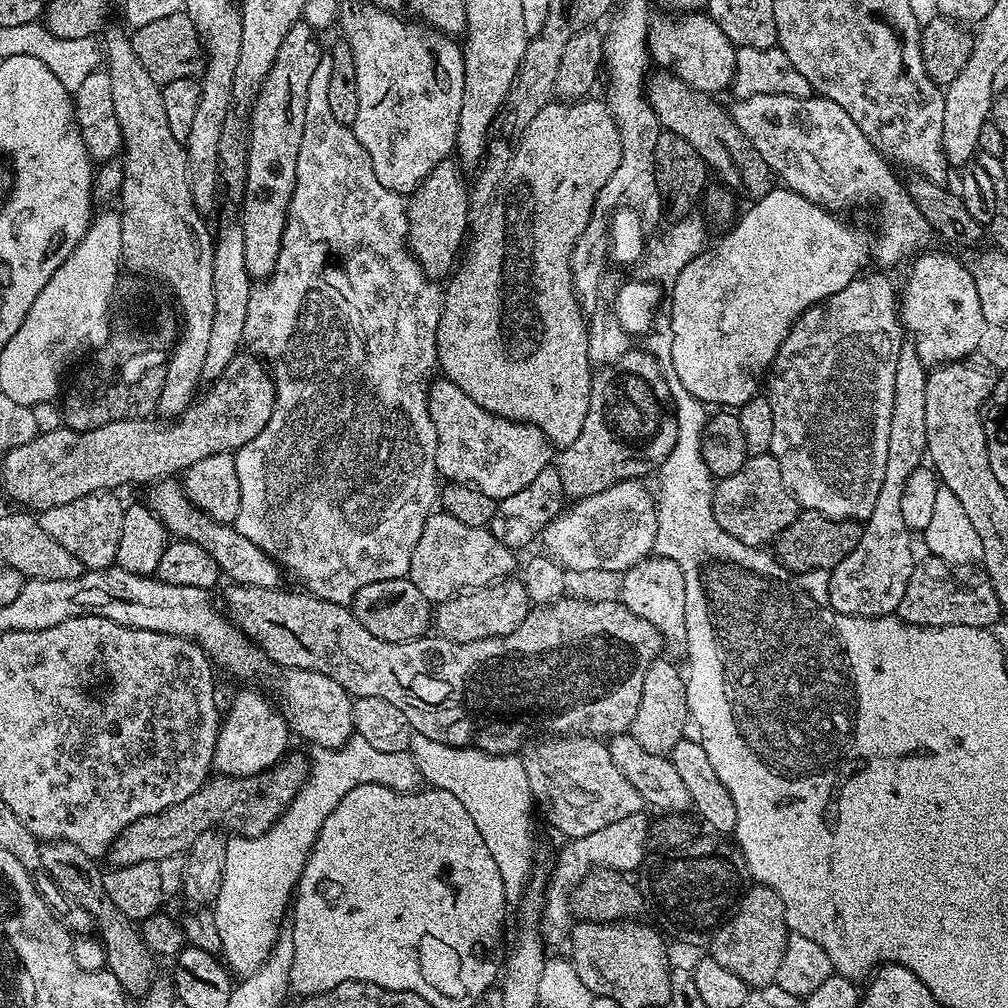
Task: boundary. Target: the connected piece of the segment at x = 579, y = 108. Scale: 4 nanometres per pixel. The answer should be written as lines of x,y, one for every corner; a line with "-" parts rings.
585,98
571,102
547,104
542,106
542,110
538,110
537,116
530,121
530,126
526,126
522,138
516,144
516,151
512,154
512,161
504,175
504,183
496,193
496,199
486,209
488,217
485,218
480,233
476,237
474,237
475,235
471,237
458,267
451,273
450,279
447,281
444,288
444,309
436,331
438,368
447,379
453,380
462,391
470,394
470,398
474,398
474,402
478,402
478,406
490,410
490,414
501,416
507,420
515,420
518,424
538,426
538,430
542,430
542,434
546,434
550,443
560,450
568,448
570,442
574,442
574,438
578,438
578,434
582,434
582,422
586,418
586,410
590,406
594,375
594,365
588,360
586,316
582,311
580,301
576,299
568,259
574,250
576,239
580,237
582,230
586,230
586,222
590,222
590,214
597,194
602,190
602,186
606,186
606,182
610,182
610,174
614,174
614,170
618,170
618,162
622,162
622,138
618,132
618,126
610,114
607,103
603,99
596,99

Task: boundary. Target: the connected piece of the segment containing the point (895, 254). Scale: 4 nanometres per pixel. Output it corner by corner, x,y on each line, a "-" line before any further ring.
750,94
739,97
735,103
736,105
730,108
732,120
754,146
754,150
762,154
762,162
766,162
769,173
783,187
802,194
802,198
806,198
811,204
827,208
829,212
837,214
844,214
847,208
856,208
859,204
869,204
870,207
876,208
874,260
876,256
878,263
900,264
904,259
907,261
915,257
917,253
931,245
928,243
934,240
932,227
910,198
905,181
899,180
892,173
893,165
869,142
866,134
862,134
862,130
854,126
854,118
850,118
850,114
846,114
846,110
838,106
838,102
830,102
830,98
815,94
811,96

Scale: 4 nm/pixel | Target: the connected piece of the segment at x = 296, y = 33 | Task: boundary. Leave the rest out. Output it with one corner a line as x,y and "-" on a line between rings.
306,23
290,26
286,38
282,38
282,46
278,54
274,54
274,64
270,66
270,74
262,82
259,94
252,102
250,123
248,127
248,165
246,178
242,185
240,213
238,219
242,226
242,242
246,242
246,270
253,281
263,282
272,275
278,262
278,250
282,242
282,234
286,226
286,214
290,206
290,198
294,194
294,182
298,172
298,150
302,146
302,126
306,126
306,90
310,90
310,77
318,66
318,58
322,48
316,41
317,33

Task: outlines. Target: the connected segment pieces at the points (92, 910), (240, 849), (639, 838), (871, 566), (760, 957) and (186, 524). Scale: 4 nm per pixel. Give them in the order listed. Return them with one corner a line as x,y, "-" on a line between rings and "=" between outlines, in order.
65,840
44,842
39,847
39,867
49,872
55,884
92,916
95,935
104,943
106,950
107,971
112,972
114,978
118,978
118,982
129,997
143,997
148,987
154,982
154,975
152,976
154,955
143,940
134,921
126,914
122,914
122,910
118,910
114,902
110,902
110,894
106,894
104,885
104,872
96,865
99,863
93,857
82,854
78,846
=
352,735
341,748
315,749
310,756
310,767
306,782
298,790
298,794
290,802
277,823
265,834
256,836
233,835
226,841
224,870
220,888
212,901
212,911
220,942
220,952
228,970
236,976
246,978
268,960
275,947
280,933
280,920
287,913
295,887
299,883
300,874
308,860
309,850
321,832
322,824
330,816
330,810
354,790
354,786
377,784
392,788
395,792
406,792
415,789
420,771
414,758
408,752
387,752
378,750
366,742
366,738
=
644,814
630,816
620,822
613,822
605,829
595,831
594,834
565,843
565,848
556,856
556,865
552,868
552,880
550,876
546,884
542,935
549,945
556,944
563,936
565,939
569,935
574,923
572,891
588,877
593,868
612,868
615,872
632,874
636,867
639,869
645,863
647,830
650,823
649,817
646,817
=
910,342
900,345
894,370
894,414
890,418
890,439
886,453
886,475
878,502
862,524
862,538
858,546
828,572
828,605
838,614
847,616
891,616
906,594
912,560
913,533
902,520
901,497
906,478
925,463
926,446
926,366
918,358
916,347
=
756,884
745,891
735,912
712,935
710,954
714,962
719,962
726,966
726,970
738,974
742,982
752,988
762,988
775,981
789,935
782,898
778,898
774,889
767,888
764,884
=
179,479
157,480
151,485
150,491
152,493
146,497
146,503
169,533
173,537
189,540
202,546
202,550
206,550
206,554
210,554
210,558
218,562
221,573
227,579
229,576
232,584
249,584
263,588
281,587
282,569
280,565
275,560
271,560
261,548
254,546
254,542
250,542
250,538
243,536
235,526
219,524
198,506
194,506
194,502
190,502
190,498
185,494
183,483

